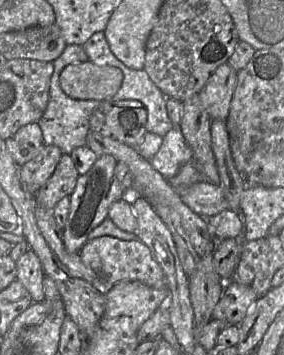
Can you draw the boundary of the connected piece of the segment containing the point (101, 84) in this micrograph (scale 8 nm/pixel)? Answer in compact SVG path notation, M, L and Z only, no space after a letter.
M87 61L67 65L59 76L62 90L72 99L114 101L111 98L120 89L123 73L119 68L111 66L97 66Z

